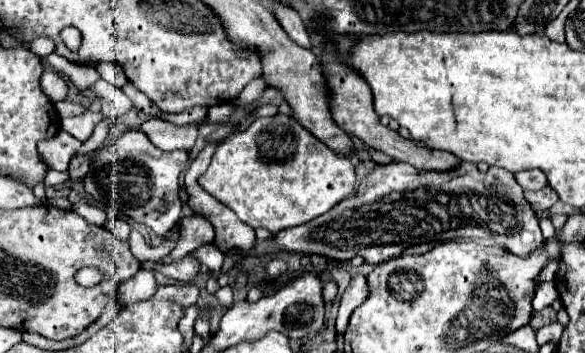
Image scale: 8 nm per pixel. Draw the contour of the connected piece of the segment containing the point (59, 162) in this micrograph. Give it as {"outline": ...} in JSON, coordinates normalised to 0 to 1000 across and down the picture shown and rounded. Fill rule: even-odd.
{"outline":[[[97,377],[94,388],[67,405],[67,439],[74,445],[74,462],[80,479],[111,484],[115,462],[128,439],[128,422],[138,416],[138,399],[121,388],[118,377]]]}

